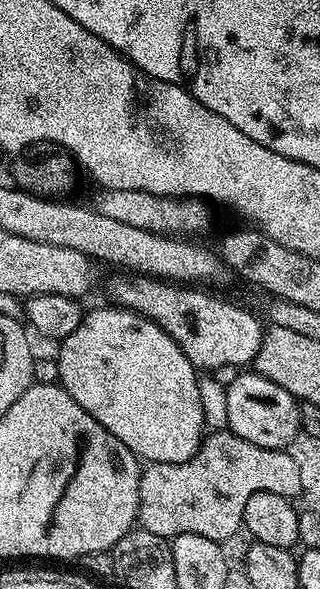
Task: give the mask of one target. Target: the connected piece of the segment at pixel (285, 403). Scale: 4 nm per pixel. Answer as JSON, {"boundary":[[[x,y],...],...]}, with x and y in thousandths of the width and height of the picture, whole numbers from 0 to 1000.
{"boundary":[[[759,628],[734,647],[706,654],[713,672],[709,727],[731,740],[819,761],[906,762],[934,732],[938,681],[900,662],[794,628]]]}

